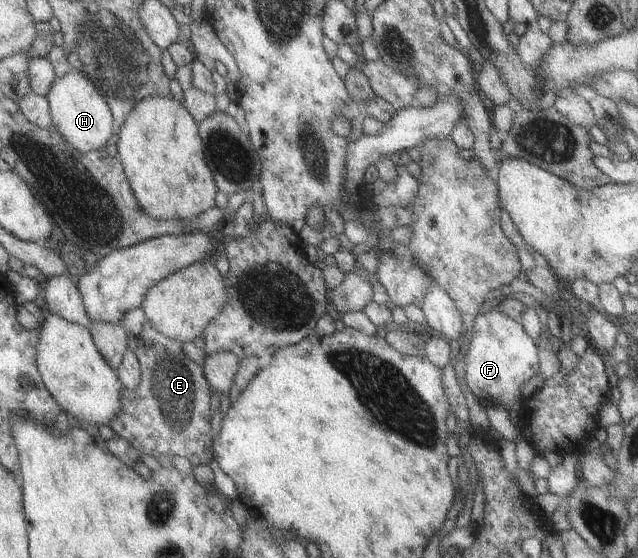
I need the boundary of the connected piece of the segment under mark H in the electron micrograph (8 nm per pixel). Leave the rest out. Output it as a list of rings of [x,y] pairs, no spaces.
[[[75,69],[66,75],[55,77],[44,97],[48,102],[50,126],[69,146],[80,153],[103,149],[115,132],[105,99],[93,88],[91,82]]]

